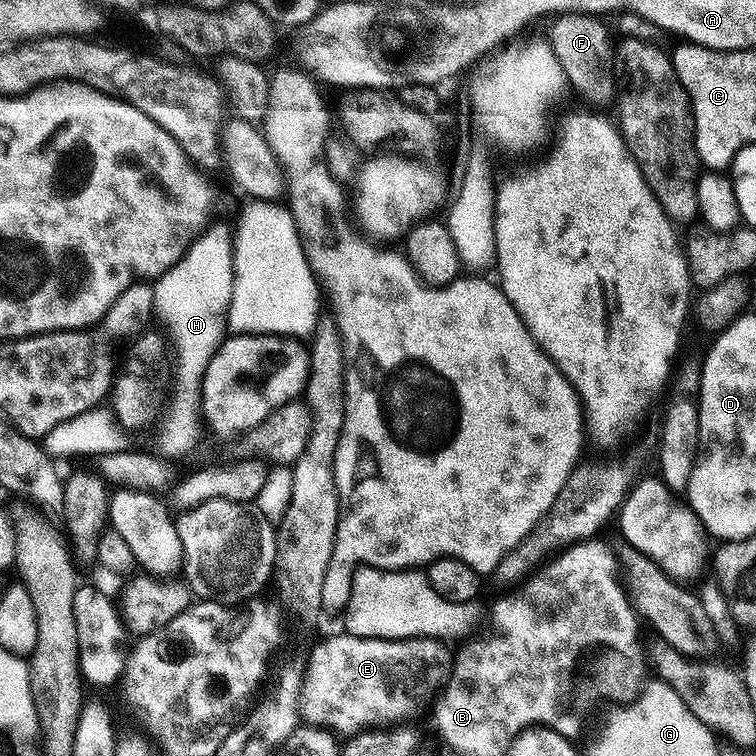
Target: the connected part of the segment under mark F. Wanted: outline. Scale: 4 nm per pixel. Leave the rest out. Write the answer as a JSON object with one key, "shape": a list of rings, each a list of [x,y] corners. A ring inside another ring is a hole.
{"shape":[[[565,12],[559,17],[560,20],[548,32],[546,43],[551,48],[551,55],[560,63],[560,71],[563,79],[572,83],[572,88],[584,100],[589,100],[589,105],[597,109],[604,110],[608,103],[615,101],[618,96],[618,80],[614,75],[614,44],[608,41],[608,32],[604,29],[604,24],[600,20],[595,20],[596,16],[583,13]]]}

